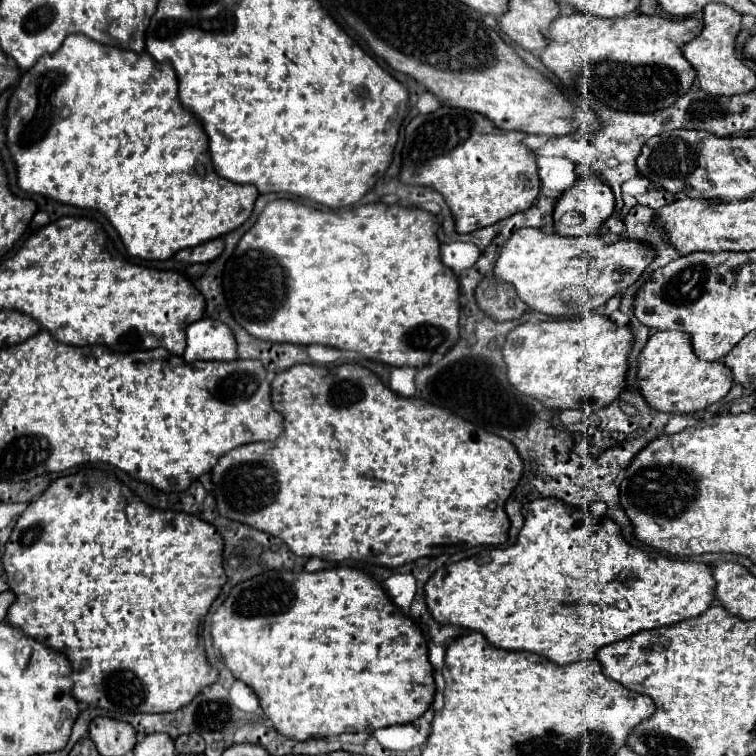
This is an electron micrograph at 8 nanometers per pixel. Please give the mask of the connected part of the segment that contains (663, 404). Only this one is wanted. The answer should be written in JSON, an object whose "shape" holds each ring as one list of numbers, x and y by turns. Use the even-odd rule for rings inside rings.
{"shape":[[681,330,653,332,639,358,639,386,643,398,659,412,669,414,693,414,715,402,719,402,733,386,731,370,715,360,699,360,693,352,689,334]]}

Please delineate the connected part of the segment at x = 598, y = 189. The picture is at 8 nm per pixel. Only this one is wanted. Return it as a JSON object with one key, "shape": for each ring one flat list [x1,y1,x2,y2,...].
{"shape":[[581,176,575,184,563,192,563,196,555,204,555,232,561,236,585,236,591,232,599,232,601,224,613,214,615,198,613,190,599,176]]}

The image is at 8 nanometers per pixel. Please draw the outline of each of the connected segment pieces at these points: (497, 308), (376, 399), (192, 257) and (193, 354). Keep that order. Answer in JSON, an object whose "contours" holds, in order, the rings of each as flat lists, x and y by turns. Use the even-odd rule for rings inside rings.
{"contours":[[[493,274,483,276,475,296,481,310,495,320,515,320,521,318,527,310,525,302,517,298,513,286,507,286,507,282,497,280]],[[299,364,291,370,279,372,271,384,271,396,273,406,277,412,285,416,285,432,273,442,255,442,245,444,229,454,221,456,217,466,213,468,213,484,215,484,215,498,219,512,231,520,249,524,257,530,269,532,273,536,279,536,289,550,295,556,319,556,323,560,331,562,361,562,361,564,375,564,375,566,389,566,399,568,403,564,415,562,423,556,441,556,441,554,455,554,459,550,467,550,471,546,497,546,507,540,509,532,509,518,505,514,505,502,509,500,511,492,515,490,517,482,523,476,523,460,517,452,517,448,497,434,491,434,483,430,481,426,475,426,473,422,467,422,465,418,459,418,457,414,451,414,451,410,443,410,441,406,429,404,419,398,401,398,397,392,393,392,389,386,381,382,373,372,361,366,339,366,333,368,333,372,325,366,317,364]],[[215,238,211,242,199,244,199,246,191,248,191,250,181,250,175,258,179,262,189,262,189,264,201,264,201,262,207,264,207,262,215,260,223,252,223,248,225,248,225,242,221,238]],[[201,318,187,326,187,348,183,354,185,362,197,360,235,360,237,342,231,328,225,322,213,318]]]}

